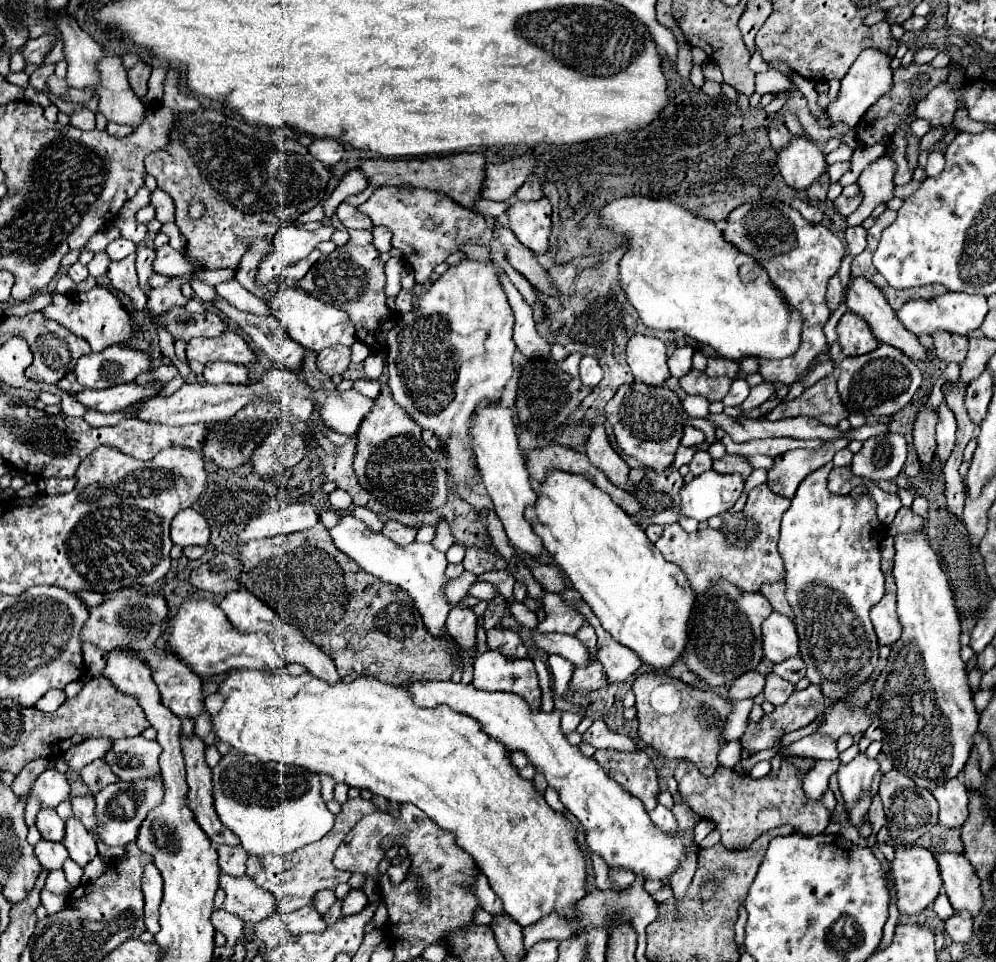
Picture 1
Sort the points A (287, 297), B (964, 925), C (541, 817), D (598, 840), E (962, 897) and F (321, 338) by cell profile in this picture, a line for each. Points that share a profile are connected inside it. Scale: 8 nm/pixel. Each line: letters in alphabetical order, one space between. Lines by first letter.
A F
B
C
D
E

